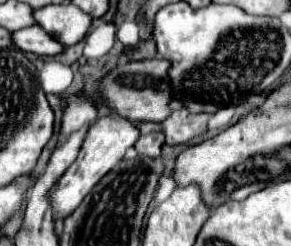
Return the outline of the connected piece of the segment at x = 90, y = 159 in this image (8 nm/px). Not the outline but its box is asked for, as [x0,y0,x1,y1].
[47,115,139,223]

